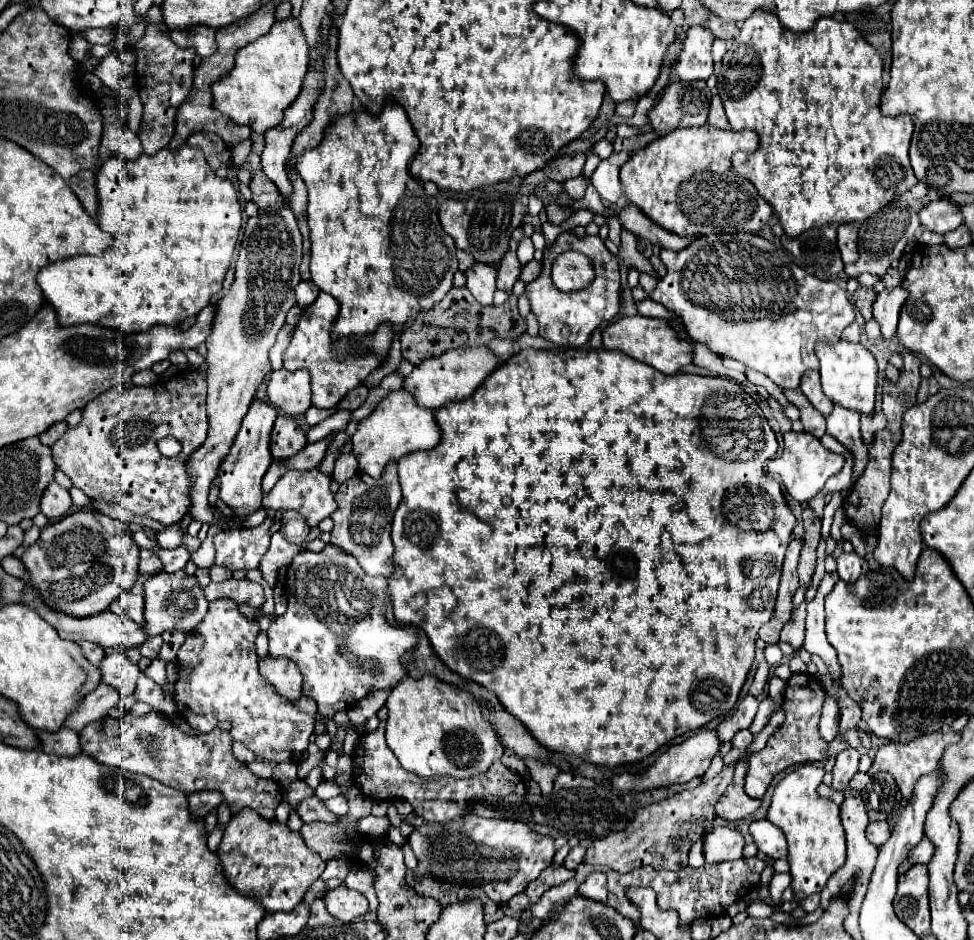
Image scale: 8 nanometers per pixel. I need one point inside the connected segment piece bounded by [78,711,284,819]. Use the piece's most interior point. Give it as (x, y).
(152, 745)

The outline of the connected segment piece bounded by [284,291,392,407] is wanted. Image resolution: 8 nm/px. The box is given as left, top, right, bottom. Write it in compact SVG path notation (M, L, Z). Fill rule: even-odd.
M324 291L318 295L318 299L304 309L292 341L288 349L284 351L284 369L296 371L296 369L306 369L310 371L312 377L312 399L316 407L332 407L338 405L340 399L350 391L366 381L370 371L376 369L388 355L388 349L392 345L392 335L390 327L378 327L373 334L344 338L335 344L330 339L330 323L338 317L338 301L332 299L332 295L326 295ZM356 345L366 346L369 353L365 355L355 355L349 352L351 347ZM338 357L342 357L338 359Z

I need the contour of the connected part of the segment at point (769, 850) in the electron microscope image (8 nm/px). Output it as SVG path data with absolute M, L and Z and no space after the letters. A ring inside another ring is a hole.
M766 819L752 821L750 835L754 837L758 851L762 851L766 857L770 857L770 859L786 857L786 837L782 835L782 831L778 827L768 823Z

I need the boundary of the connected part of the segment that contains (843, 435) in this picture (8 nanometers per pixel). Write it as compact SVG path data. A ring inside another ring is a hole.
M834 407L828 417L826 431L852 451L854 479L858 479L858 475L866 469L866 463L868 463L868 447L862 443L862 437L860 437L860 415L856 411L846 411L844 407Z

